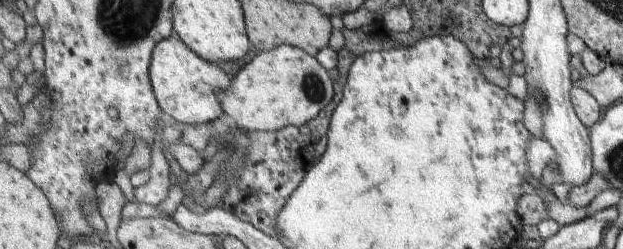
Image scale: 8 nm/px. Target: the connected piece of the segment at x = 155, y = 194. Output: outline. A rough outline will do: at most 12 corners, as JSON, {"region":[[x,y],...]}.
{"region":[[164,156],[150,161],[149,181],[133,188],[131,202],[159,205],[172,185]]}

